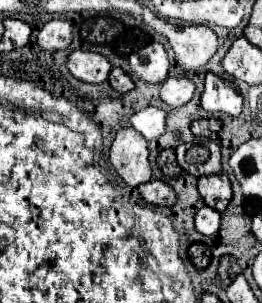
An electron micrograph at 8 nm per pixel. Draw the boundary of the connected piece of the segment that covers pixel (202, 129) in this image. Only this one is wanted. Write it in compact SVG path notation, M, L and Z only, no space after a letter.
M208 118L208 120L196 120L196 122L192 124L194 136L210 136L210 134L214 134L214 132L220 132L220 128L222 128L222 122L218 120L218 124L216 124L214 118Z

